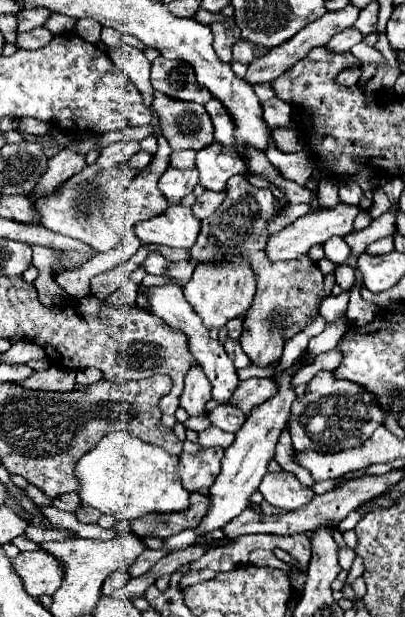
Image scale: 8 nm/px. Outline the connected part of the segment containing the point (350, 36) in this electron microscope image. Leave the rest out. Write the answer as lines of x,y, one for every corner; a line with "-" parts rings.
347,28
347,30
335,34
325,48
327,50
333,50
335,54
343,54
343,52
349,52
351,46
355,46
361,40
363,40
363,36
355,28

